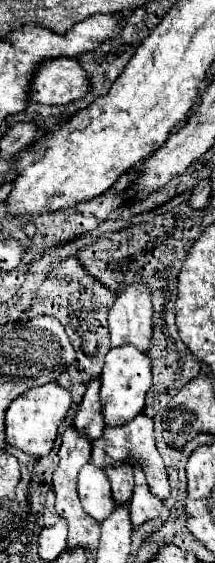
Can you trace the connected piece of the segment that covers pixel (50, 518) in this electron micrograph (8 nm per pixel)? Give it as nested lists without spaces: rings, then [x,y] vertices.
[[[49,491],[49,493],[47,493],[45,511],[43,511],[43,521],[45,521],[45,525],[49,527],[49,525],[55,525],[57,519],[59,519],[59,513],[57,513],[57,509],[55,509],[55,495],[53,495],[53,491]]]

